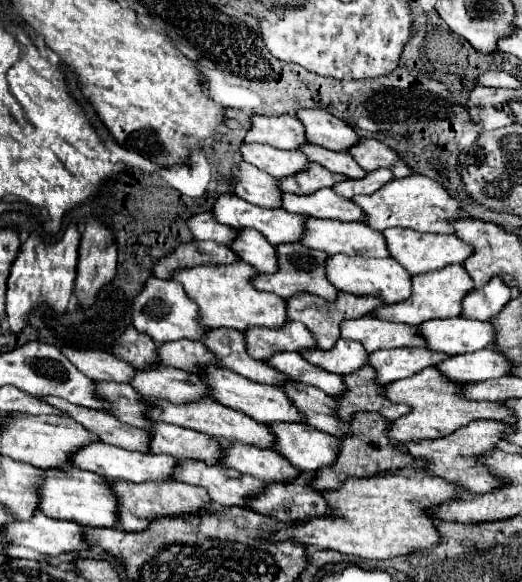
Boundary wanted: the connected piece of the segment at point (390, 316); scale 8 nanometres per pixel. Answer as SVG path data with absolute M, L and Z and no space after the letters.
M448 265L438 271L422 273L412 277L412 295L400 303L392 305L382 305L368 313L374 319L386 319L392 323L406 323L406 325L416 325L424 323L428 319L452 319L460 315L460 299L474 289L472 279L466 275L462 265Z

